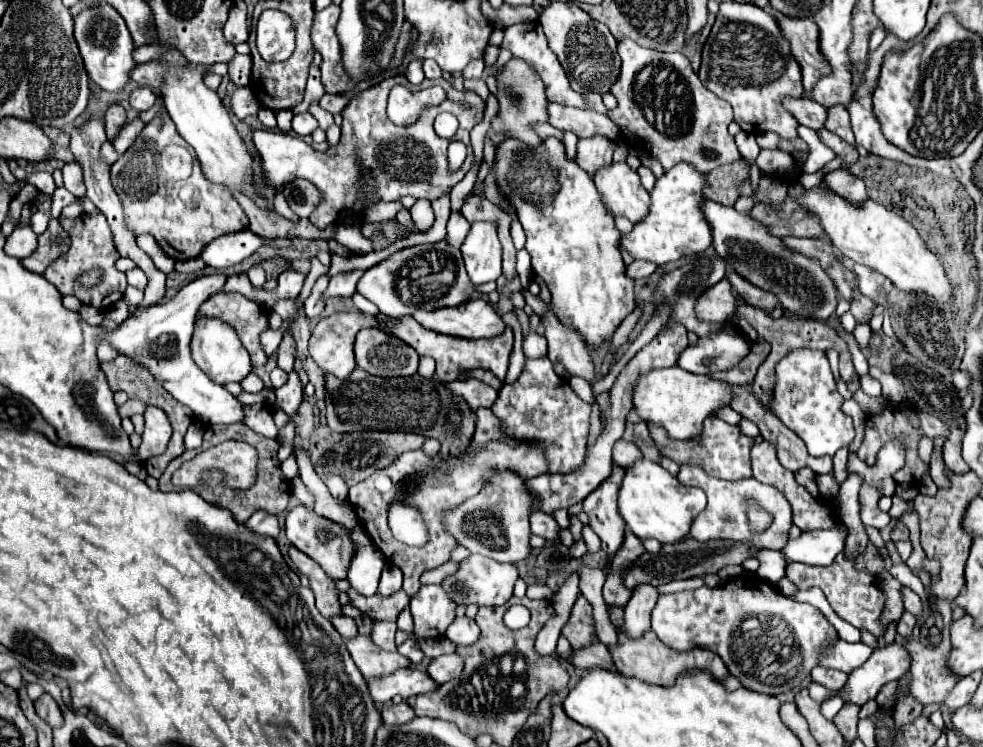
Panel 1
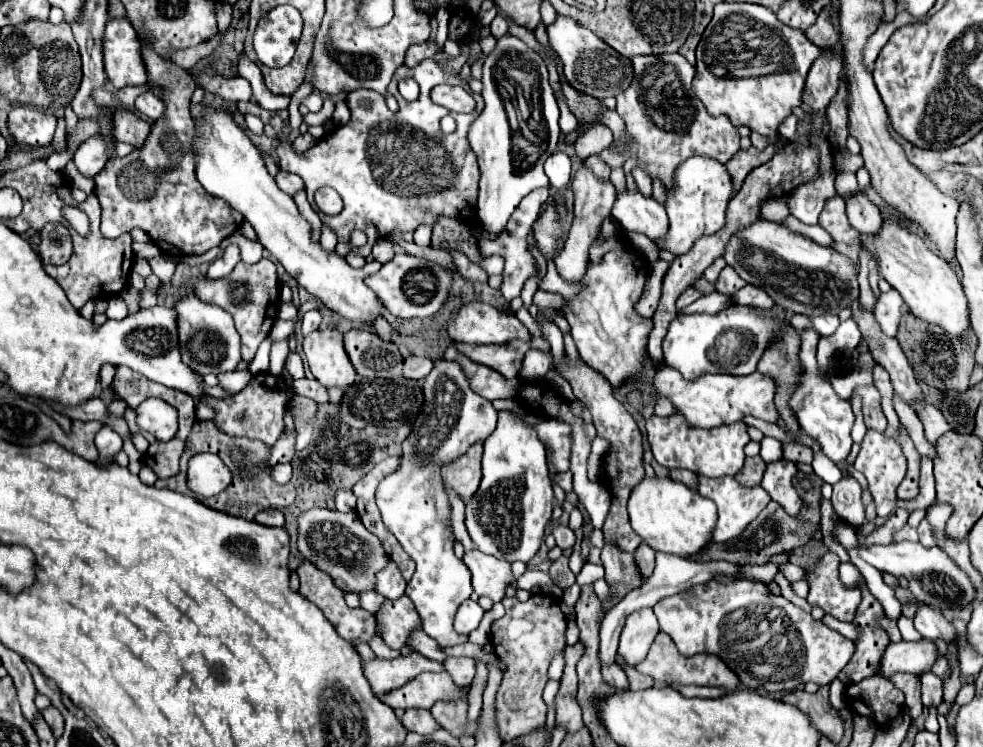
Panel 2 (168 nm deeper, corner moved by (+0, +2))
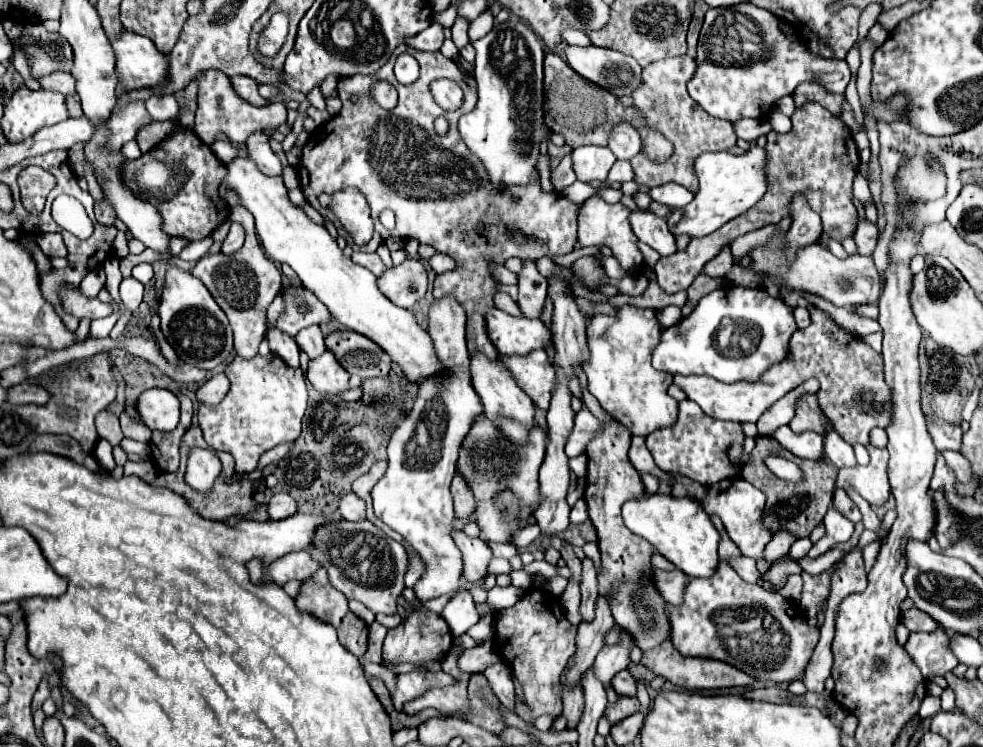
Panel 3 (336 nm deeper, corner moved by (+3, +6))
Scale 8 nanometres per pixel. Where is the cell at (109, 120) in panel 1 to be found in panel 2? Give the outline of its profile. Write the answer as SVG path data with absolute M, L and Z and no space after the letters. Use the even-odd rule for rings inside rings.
M120 112L114 118L114 138L118 142L128 142L136 148L142 148L148 134L150 134L152 122L146 122L138 118L134 112Z

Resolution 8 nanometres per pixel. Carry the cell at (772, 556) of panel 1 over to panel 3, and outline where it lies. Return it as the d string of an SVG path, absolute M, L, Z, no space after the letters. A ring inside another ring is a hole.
M791 574L791 576L787 578L787 584L781 588L781 594L787 596L787 600L791 600L791 602L799 602L801 586L803 586L801 576L799 576L799 574Z

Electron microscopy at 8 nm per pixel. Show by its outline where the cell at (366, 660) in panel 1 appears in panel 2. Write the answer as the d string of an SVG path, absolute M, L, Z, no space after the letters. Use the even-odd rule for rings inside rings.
M412 652L410 656L398 656L394 660L374 658L370 662L364 662L364 674L376 696L408 684L410 680L414 680L414 676L422 672L444 672L444 666L416 652Z

